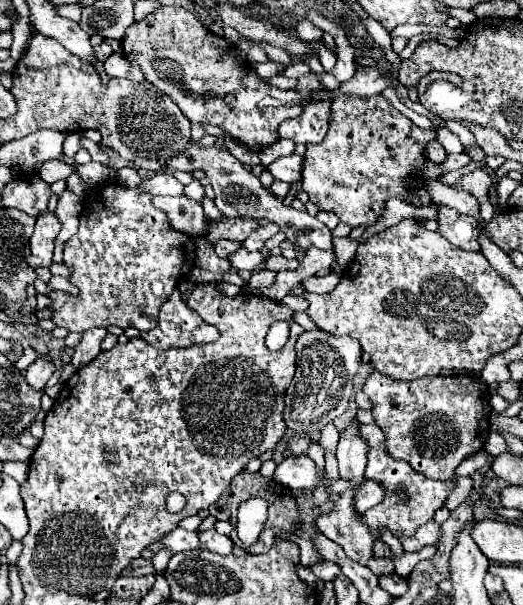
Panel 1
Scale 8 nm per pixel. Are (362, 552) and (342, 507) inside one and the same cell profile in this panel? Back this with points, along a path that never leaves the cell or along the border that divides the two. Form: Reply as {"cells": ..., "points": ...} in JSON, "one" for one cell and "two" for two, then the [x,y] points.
{"cells":"one","points":[[355,529]]}

